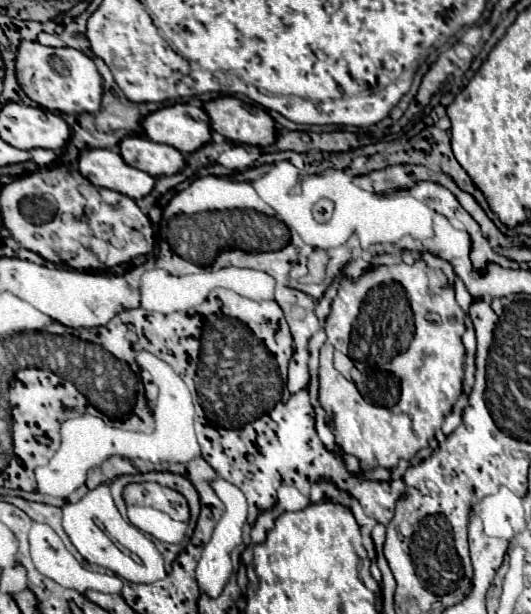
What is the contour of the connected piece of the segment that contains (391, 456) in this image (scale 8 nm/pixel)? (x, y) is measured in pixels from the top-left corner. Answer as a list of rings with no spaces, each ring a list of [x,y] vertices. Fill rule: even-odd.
[[[418,260],[414,266],[400,264],[400,266],[380,266],[376,270],[364,272],[358,282],[350,282],[344,278],[340,282],[338,294],[332,302],[330,318],[326,318],[324,330],[326,330],[326,344],[320,348],[320,392],[318,400],[320,406],[330,412],[328,426],[332,428],[336,442],[342,450],[350,456],[356,456],[360,460],[362,470],[372,468],[386,468],[394,470],[398,462],[410,460],[418,450],[428,446],[428,440],[436,434],[436,430],[442,426],[446,414],[452,410],[456,398],[462,392],[462,380],[464,380],[464,346],[462,346],[462,334],[464,334],[464,312],[454,300],[454,290],[444,288],[446,278],[442,272],[436,272],[428,268],[422,260]],[[406,304],[412,310],[414,316],[414,334],[400,334],[400,316],[388,314],[388,306],[402,306]],[[426,314],[438,314],[440,324],[428,322]],[[334,350],[344,352],[350,356],[358,368],[358,372],[364,376],[366,386],[356,386],[352,380],[346,380],[340,372],[332,366]]]

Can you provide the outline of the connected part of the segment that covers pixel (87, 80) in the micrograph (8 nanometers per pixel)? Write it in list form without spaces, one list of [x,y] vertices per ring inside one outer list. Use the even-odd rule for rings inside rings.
[[[22,42],[16,54],[16,76],[26,96],[46,110],[66,114],[94,114],[100,110],[102,76],[96,64],[74,48],[50,48],[38,42]]]

